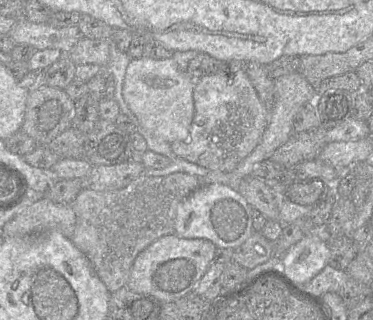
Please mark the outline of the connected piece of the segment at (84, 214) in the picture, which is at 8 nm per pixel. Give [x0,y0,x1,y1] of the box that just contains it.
[71,171,243,293]

